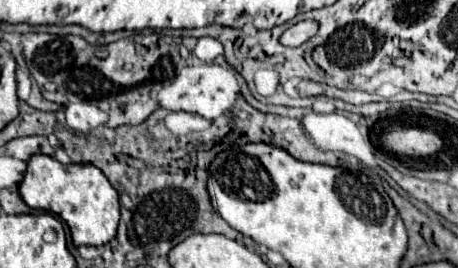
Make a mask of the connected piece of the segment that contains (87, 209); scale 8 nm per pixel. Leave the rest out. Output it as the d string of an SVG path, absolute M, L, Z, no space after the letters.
M47 155L29 157L23 181L19 183L23 201L33 209L59 215L71 229L73 243L101 247L113 239L119 223L119 195L101 169L91 163L59 163Z

